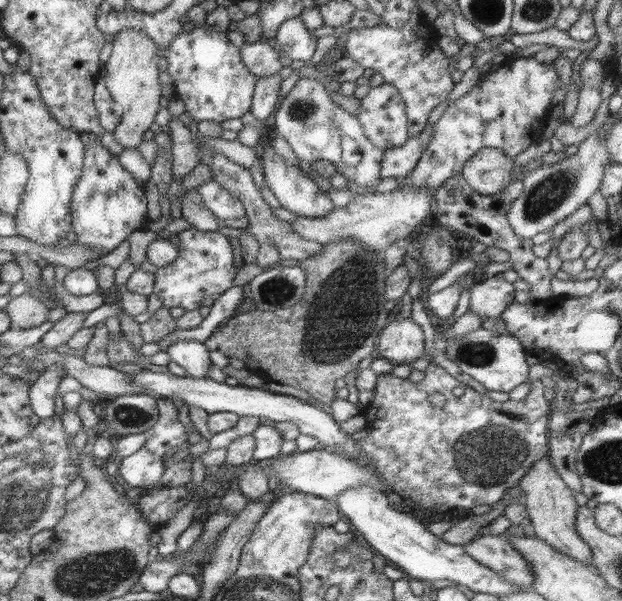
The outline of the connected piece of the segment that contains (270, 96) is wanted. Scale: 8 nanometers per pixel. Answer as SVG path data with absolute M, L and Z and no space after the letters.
M279 72L267 77L257 78L252 95L253 99L249 107L249 112L255 118L259 118L263 122L270 113L275 111L280 98L279 85L281 85Z

